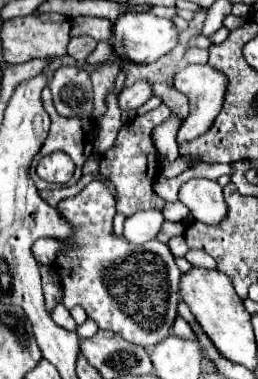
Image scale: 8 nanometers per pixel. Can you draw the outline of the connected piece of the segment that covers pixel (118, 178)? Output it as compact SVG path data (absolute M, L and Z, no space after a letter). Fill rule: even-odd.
M160 104L156 110L144 114L144 116L136 116L134 120L130 120L128 124L124 124L118 132L118 138L114 142L114 146L102 154L100 160L100 174L106 176L114 186L116 186L116 210L132 216L138 210L148 210L148 208L164 208L164 200L160 196L156 196L156 192L152 190L152 182L156 180L156 174L160 172L160 158L156 152L156 146L152 142L152 130L154 126L166 122L170 116L170 108Z

